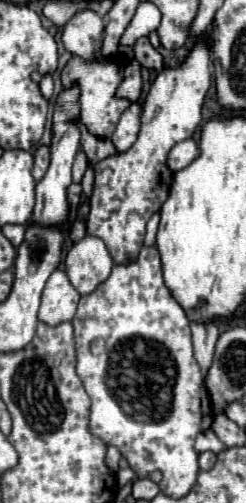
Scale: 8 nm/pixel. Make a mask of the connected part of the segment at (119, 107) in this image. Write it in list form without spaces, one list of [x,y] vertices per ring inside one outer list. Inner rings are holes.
[[[72,56],[64,70],[62,70],[62,84],[64,88],[72,88],[74,84],[80,88],[80,120],[86,124],[90,134],[100,138],[110,138],[114,134],[114,128],[122,116],[122,112],[130,106],[130,102],[122,98],[114,98],[114,92],[118,88],[118,82],[122,80],[122,62],[116,58],[116,62],[104,64],[94,60],[84,60],[78,56]]]

